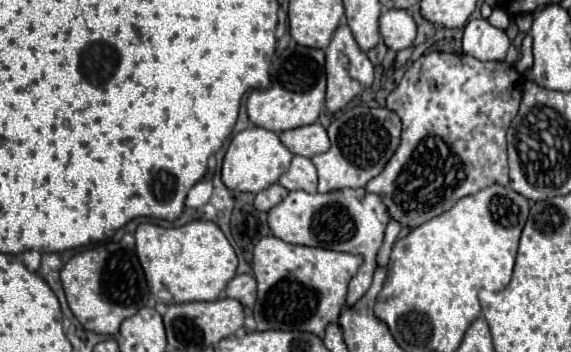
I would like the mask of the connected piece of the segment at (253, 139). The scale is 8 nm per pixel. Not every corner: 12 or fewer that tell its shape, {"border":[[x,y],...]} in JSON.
{"border":[[262,127],[240,131],[222,183],[258,193],[280,179],[292,153]]}

